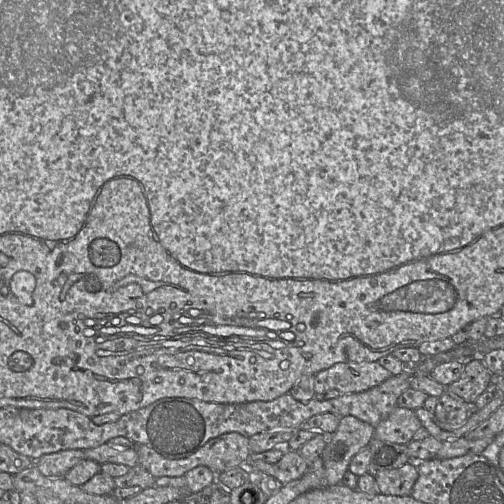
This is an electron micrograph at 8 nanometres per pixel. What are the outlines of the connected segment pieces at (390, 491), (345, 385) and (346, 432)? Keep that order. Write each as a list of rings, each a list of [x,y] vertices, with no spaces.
[[[411,459],[399,468],[382,470],[374,475],[380,493],[394,496],[410,496],[418,476],[418,469]]]
[[[341,362],[314,375],[314,391],[338,390],[341,394],[360,393],[393,376],[375,362]]]
[[[354,416],[340,419],[333,435],[327,435],[327,445],[322,453],[327,487],[342,483],[352,458],[368,447],[374,438],[375,428]]]

